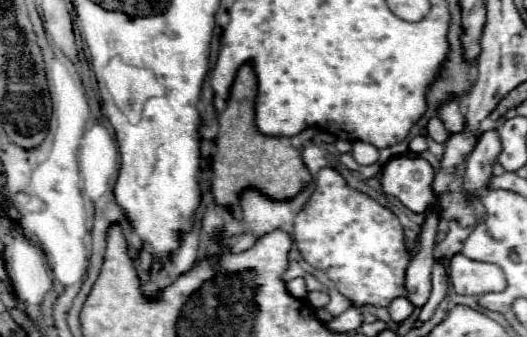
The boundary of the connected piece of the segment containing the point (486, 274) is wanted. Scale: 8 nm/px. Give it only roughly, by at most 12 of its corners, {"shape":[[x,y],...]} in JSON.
{"shape":[[451,258],[457,294],[481,296],[507,286],[499,266]]}

